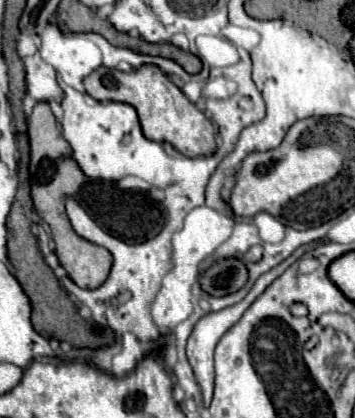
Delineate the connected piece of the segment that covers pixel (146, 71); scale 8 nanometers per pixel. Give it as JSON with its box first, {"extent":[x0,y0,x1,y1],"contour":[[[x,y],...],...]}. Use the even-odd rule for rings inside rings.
{"extent":[83,65,217,157],"contour":[[[143,65],[131,73],[99,67],[89,77],[85,77],[83,85],[85,91],[97,101],[121,101],[133,105],[139,115],[141,129],[151,141],[171,143],[187,157],[209,157],[217,151],[215,129],[211,121],[183,95],[183,91],[157,65]]]}

